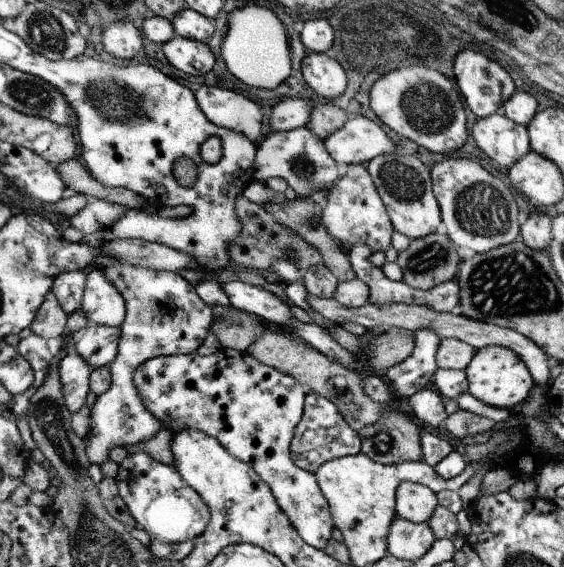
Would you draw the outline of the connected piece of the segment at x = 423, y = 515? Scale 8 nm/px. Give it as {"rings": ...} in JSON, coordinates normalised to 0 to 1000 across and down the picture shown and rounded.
{"rings":[[[718,850],[702,873],[706,914],[745,924],[759,921],[778,891],[777,873],[746,854]]]}

